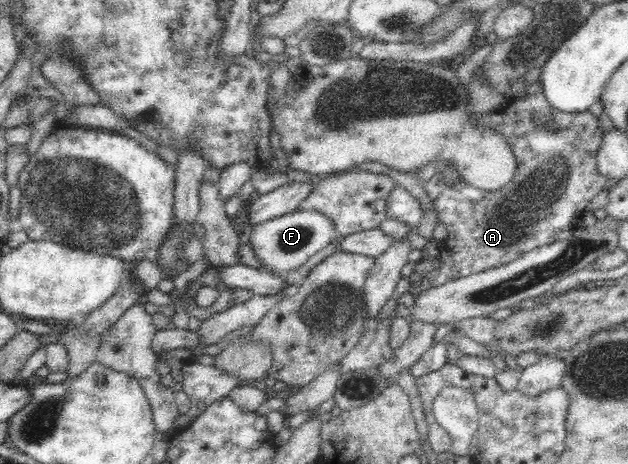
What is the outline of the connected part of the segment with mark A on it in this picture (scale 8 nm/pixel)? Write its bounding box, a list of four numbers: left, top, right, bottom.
[409,82,607,297]

